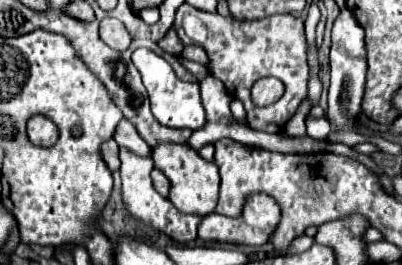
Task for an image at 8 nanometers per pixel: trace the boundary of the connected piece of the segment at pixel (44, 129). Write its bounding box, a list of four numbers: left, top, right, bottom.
[27,117,58,147]

